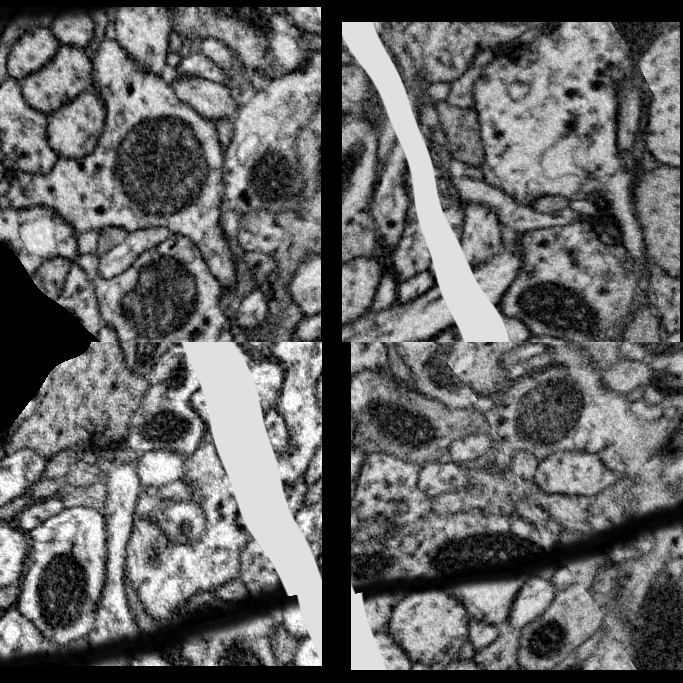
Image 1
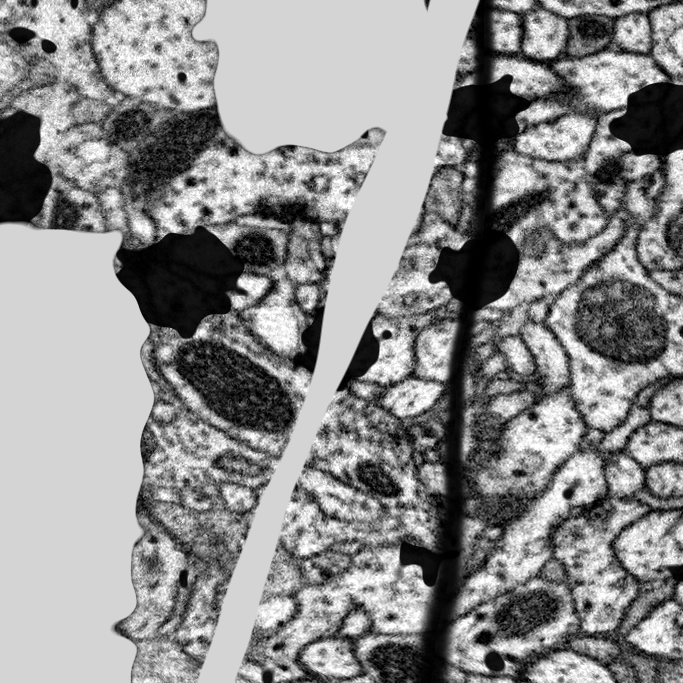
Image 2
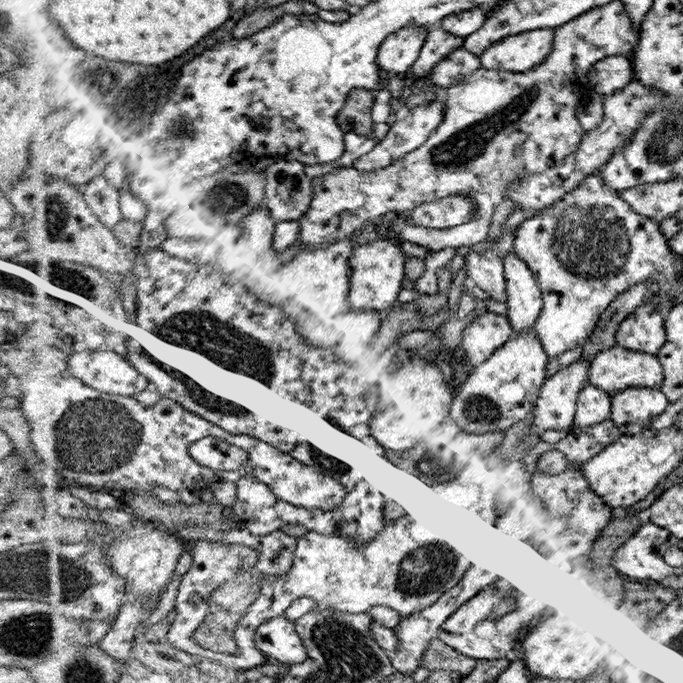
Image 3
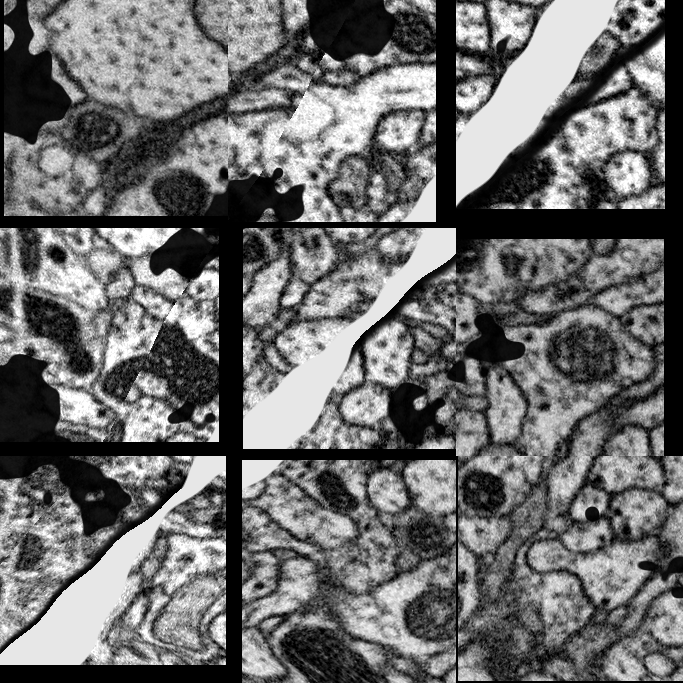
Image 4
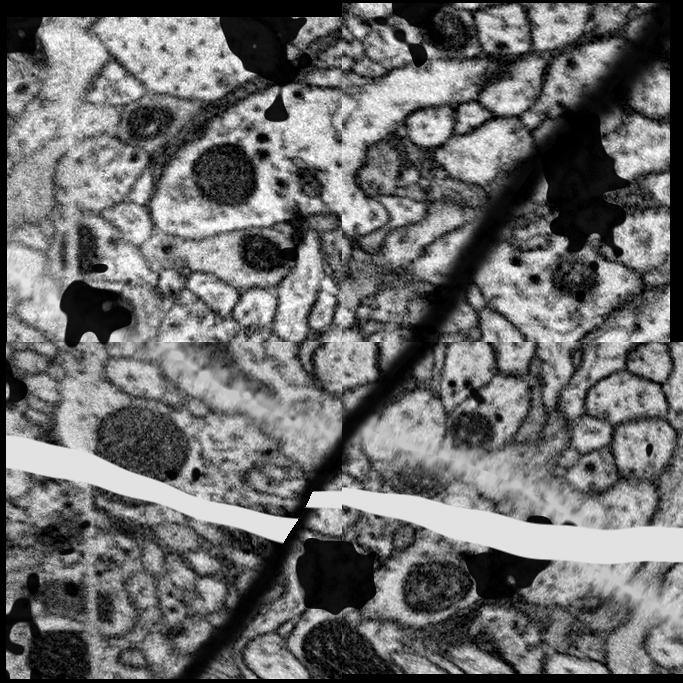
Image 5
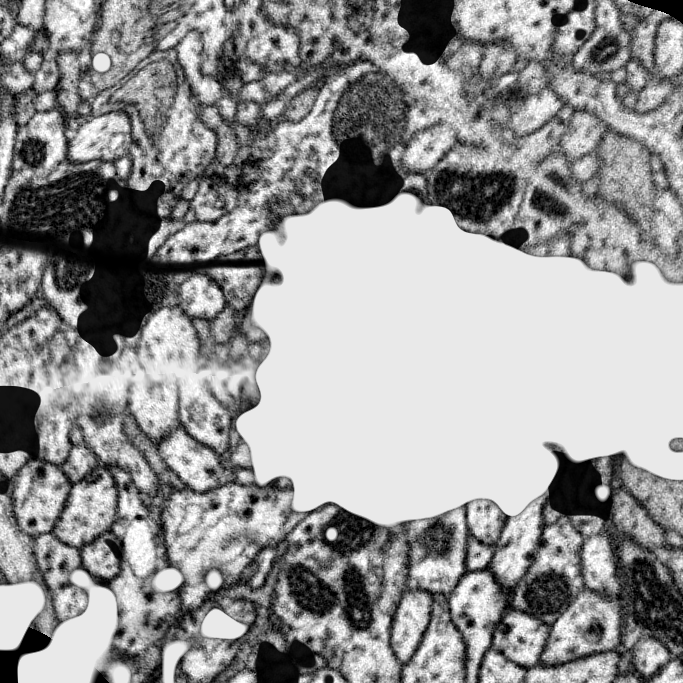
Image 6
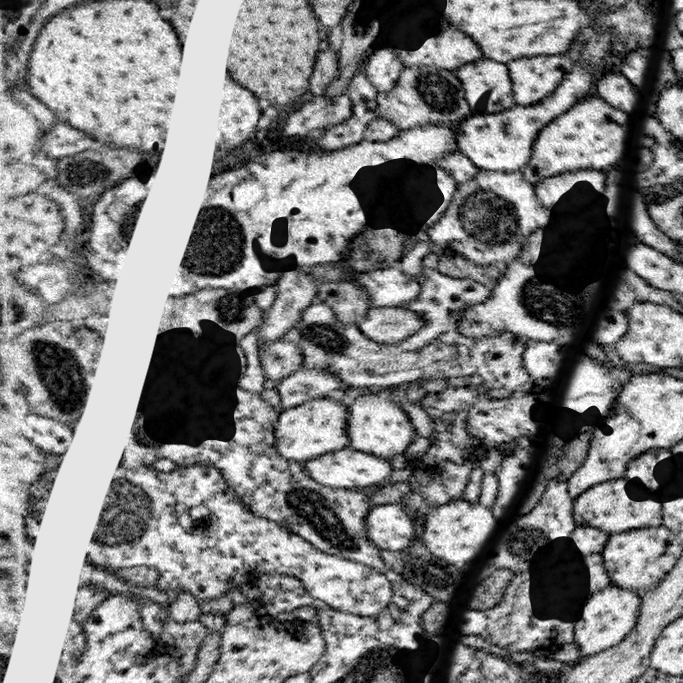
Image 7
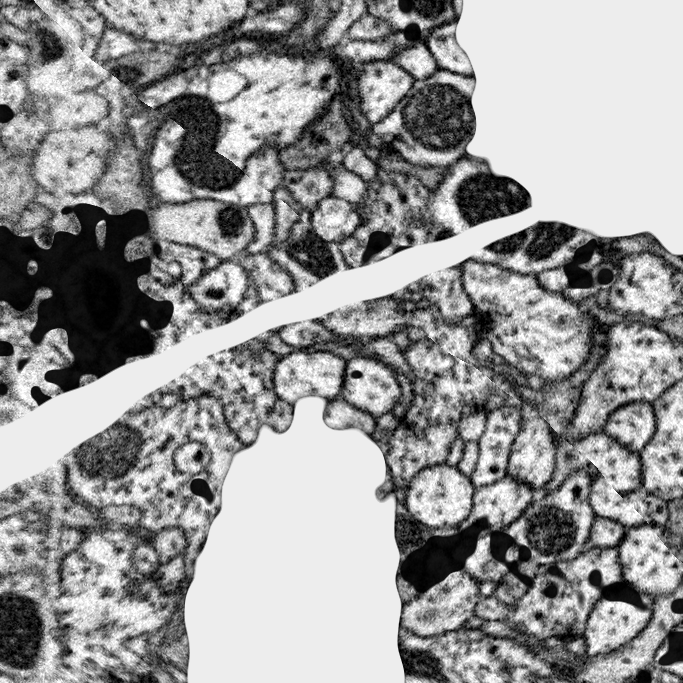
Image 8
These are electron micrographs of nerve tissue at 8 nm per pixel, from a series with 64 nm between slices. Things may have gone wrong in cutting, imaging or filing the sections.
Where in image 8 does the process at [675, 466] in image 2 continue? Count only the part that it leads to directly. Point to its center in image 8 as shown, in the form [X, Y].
[656, 560]

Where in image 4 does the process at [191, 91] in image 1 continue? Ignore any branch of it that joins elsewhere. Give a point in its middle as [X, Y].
[507, 405]

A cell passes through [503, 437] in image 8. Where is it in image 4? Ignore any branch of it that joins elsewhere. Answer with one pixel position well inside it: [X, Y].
[461, 437]

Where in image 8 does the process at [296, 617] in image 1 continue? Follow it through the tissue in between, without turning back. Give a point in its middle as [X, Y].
[341, 421]

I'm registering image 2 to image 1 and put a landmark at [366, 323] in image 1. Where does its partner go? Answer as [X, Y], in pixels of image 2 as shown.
[559, 106]

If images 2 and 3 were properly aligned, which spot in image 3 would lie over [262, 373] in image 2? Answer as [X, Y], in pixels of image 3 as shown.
[249, 338]

